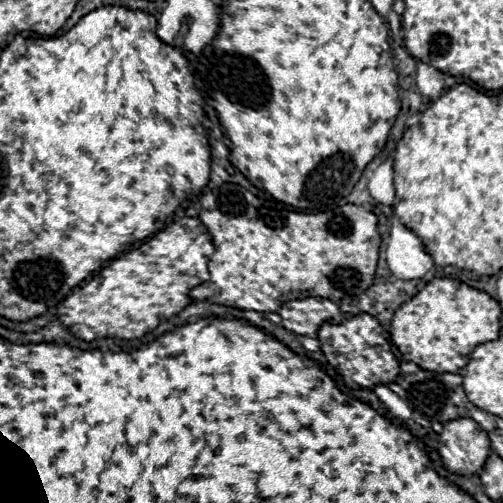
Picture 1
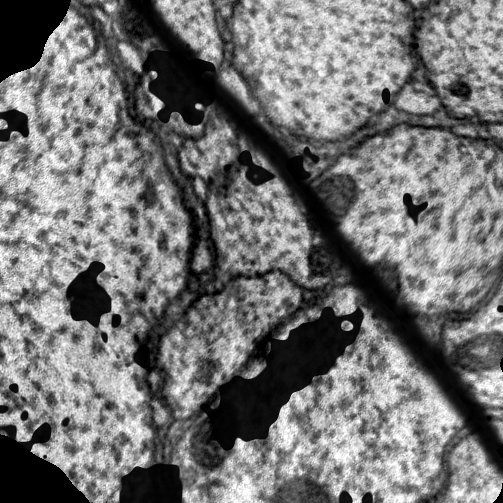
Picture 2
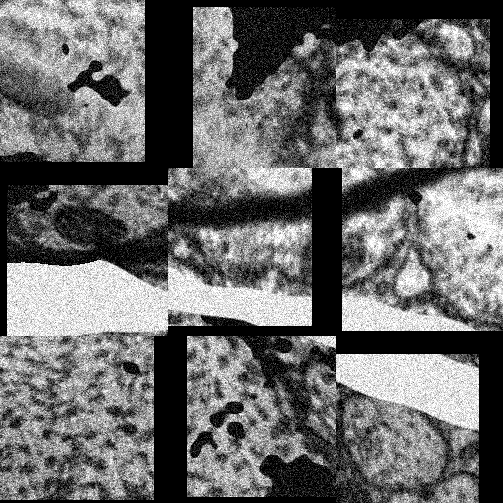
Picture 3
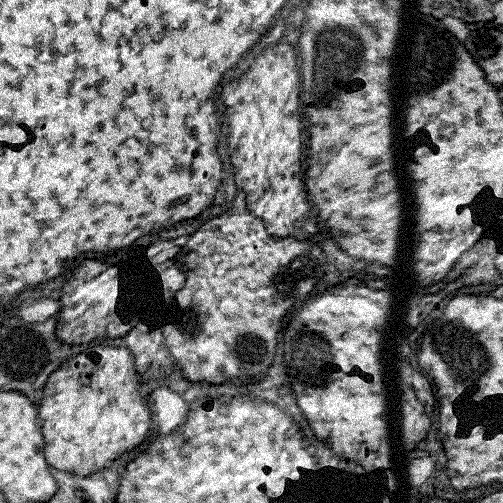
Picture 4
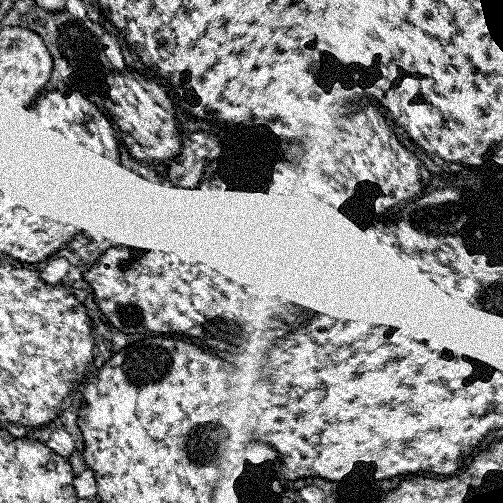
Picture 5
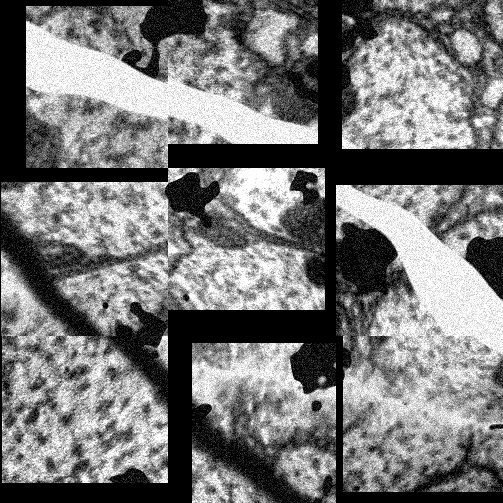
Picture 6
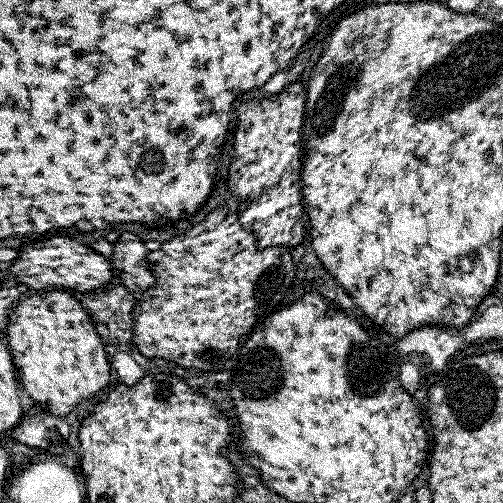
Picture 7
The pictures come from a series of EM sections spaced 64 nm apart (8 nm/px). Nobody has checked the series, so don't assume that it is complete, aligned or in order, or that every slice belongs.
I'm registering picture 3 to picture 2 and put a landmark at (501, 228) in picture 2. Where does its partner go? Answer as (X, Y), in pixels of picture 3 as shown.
(408, 48)

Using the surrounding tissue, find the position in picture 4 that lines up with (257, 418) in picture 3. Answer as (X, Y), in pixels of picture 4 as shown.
(99, 213)

